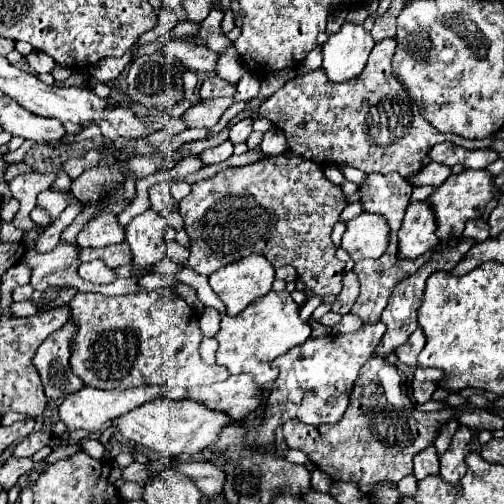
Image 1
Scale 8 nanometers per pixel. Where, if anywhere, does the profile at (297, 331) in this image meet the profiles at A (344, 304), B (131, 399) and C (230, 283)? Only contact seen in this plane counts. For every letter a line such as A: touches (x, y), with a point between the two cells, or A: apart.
A: apart
B: apart
C: touches (245, 307)

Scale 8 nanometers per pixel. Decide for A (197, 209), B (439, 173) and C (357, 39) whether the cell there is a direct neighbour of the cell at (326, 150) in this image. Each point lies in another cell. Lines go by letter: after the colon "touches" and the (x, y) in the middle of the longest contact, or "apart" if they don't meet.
A: touches (305, 158)
B: touches (419, 171)
C: touches (350, 78)

